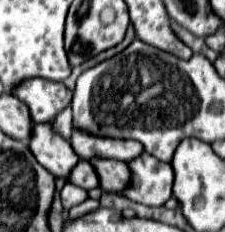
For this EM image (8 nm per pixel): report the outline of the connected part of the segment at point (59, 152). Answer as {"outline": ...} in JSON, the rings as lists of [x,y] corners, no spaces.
{"outline":[[[51,123],[33,125],[29,149],[45,169],[49,169],[55,177],[63,179],[67,179],[69,169],[73,169],[73,165],[77,165],[79,161],[69,141],[63,139],[59,133],[55,133]]]}

